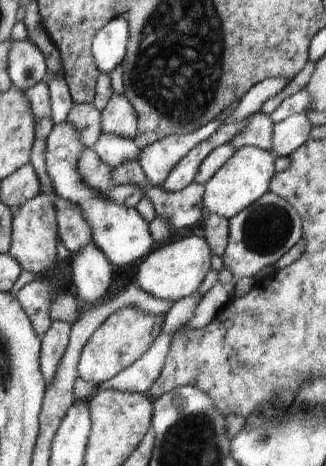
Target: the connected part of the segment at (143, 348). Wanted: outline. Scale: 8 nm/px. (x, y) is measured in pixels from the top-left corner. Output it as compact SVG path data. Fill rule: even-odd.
M136 306L122 308L93 335L85 347L80 362L80 375L86 381L101 385L137 364L152 349L157 337L162 335L165 318L146 313Z

